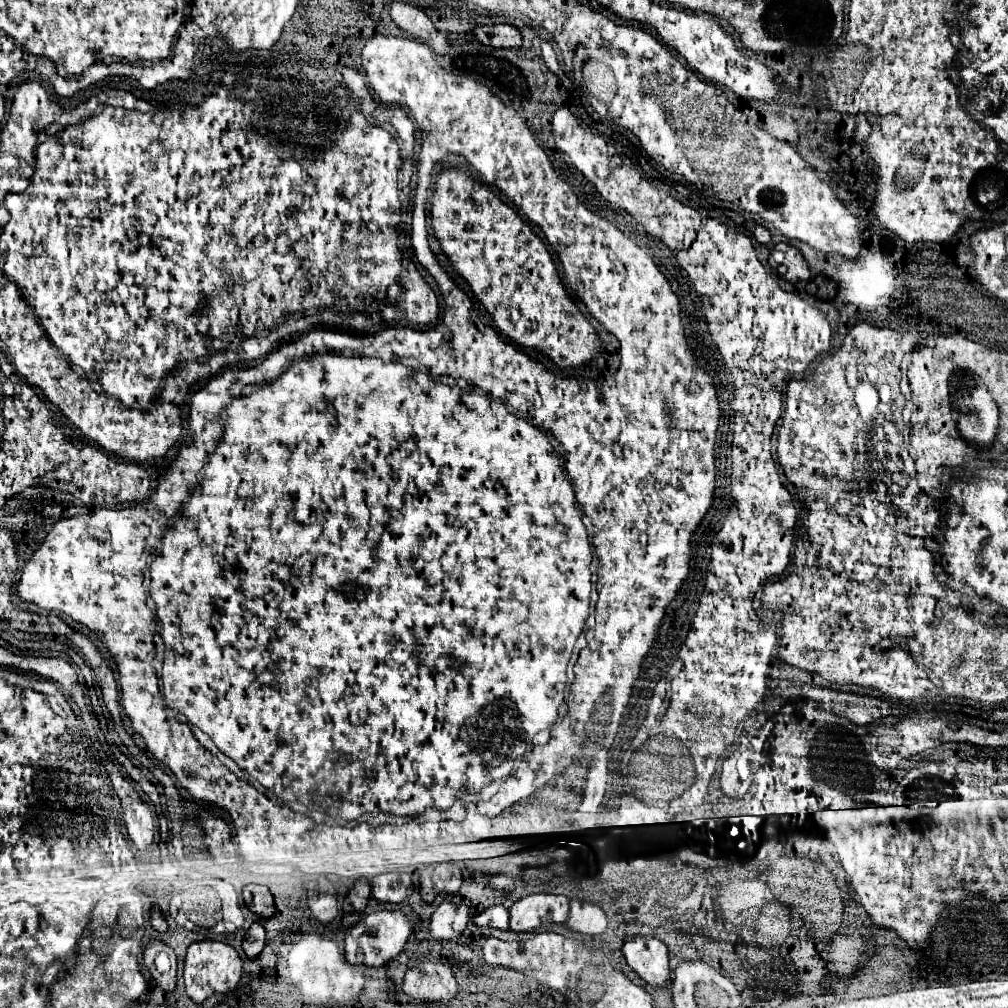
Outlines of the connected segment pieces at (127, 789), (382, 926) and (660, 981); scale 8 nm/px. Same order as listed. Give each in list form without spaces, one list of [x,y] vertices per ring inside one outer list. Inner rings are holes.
[[[124,777],[114,781],[114,791],[122,801],[126,833],[138,849],[146,849],[154,841],[154,817],[146,803],[140,801],[140,795],[134,791],[132,783]]]
[[[374,911],[364,917],[366,931],[362,937],[354,939],[350,933],[346,935],[346,961],[350,965],[366,965],[366,967],[382,967],[388,961],[392,961],[406,945],[408,935],[412,933],[412,927],[408,919],[400,911]]]
[[[626,937],[622,945],[626,963],[650,985],[670,985],[668,949],[656,937]]]

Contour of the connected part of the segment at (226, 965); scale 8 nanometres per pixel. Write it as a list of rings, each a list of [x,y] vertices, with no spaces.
[[[196,941],[188,947],[184,957],[184,979],[186,993],[192,1001],[204,1001],[212,993],[228,993],[236,989],[242,973],[242,959],[234,947],[222,941]]]

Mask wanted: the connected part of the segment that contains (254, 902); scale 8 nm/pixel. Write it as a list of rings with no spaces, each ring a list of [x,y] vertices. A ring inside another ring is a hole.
[[[248,883],[248,885],[244,885],[244,889],[242,889],[242,897],[244,897],[246,907],[248,907],[252,913],[256,913],[256,915],[260,915],[260,917],[272,917],[272,915],[274,915],[274,897],[272,897],[272,893],[268,891],[268,887]]]

